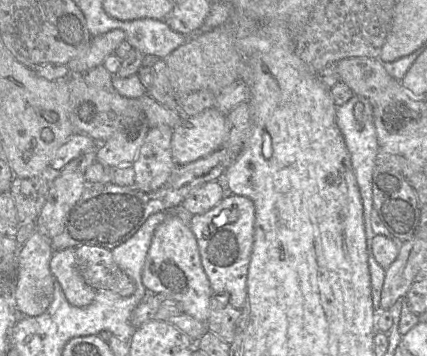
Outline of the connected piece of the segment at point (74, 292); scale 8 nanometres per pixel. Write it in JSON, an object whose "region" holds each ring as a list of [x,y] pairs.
{"region":[[[66,248],[53,252],[49,265],[67,301],[75,307],[86,307],[93,302],[96,291],[80,274],[76,265],[75,250]]]}

